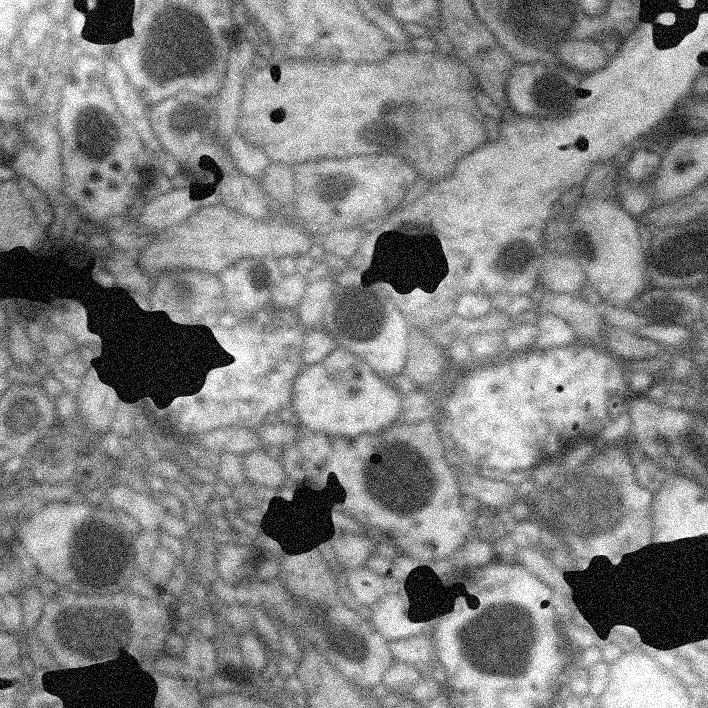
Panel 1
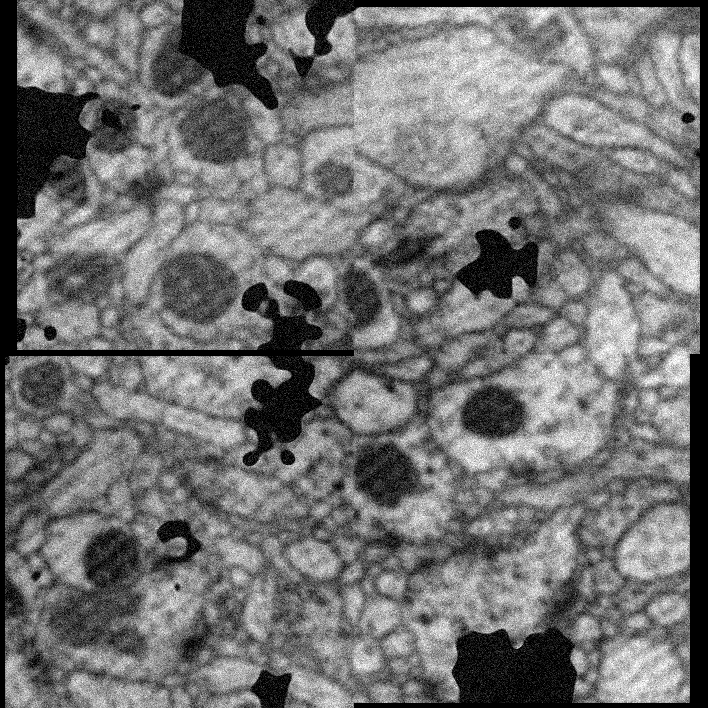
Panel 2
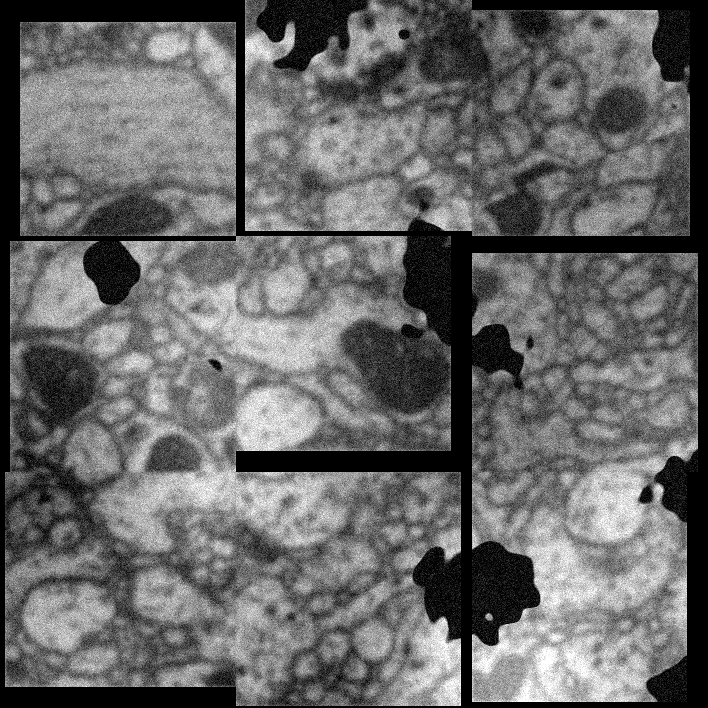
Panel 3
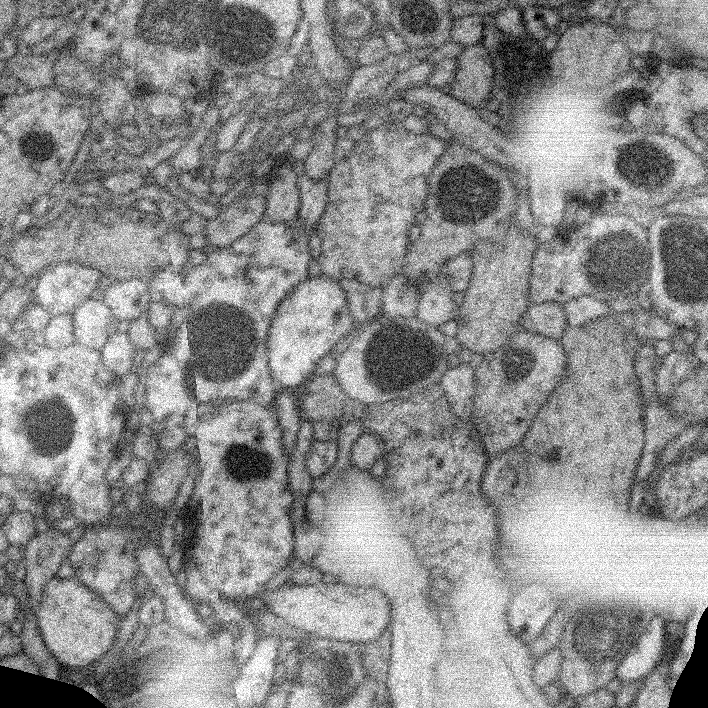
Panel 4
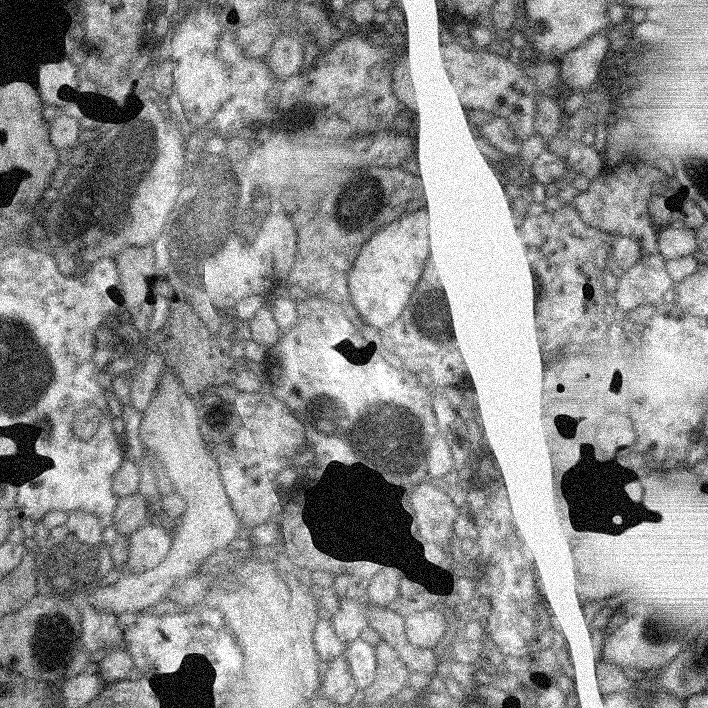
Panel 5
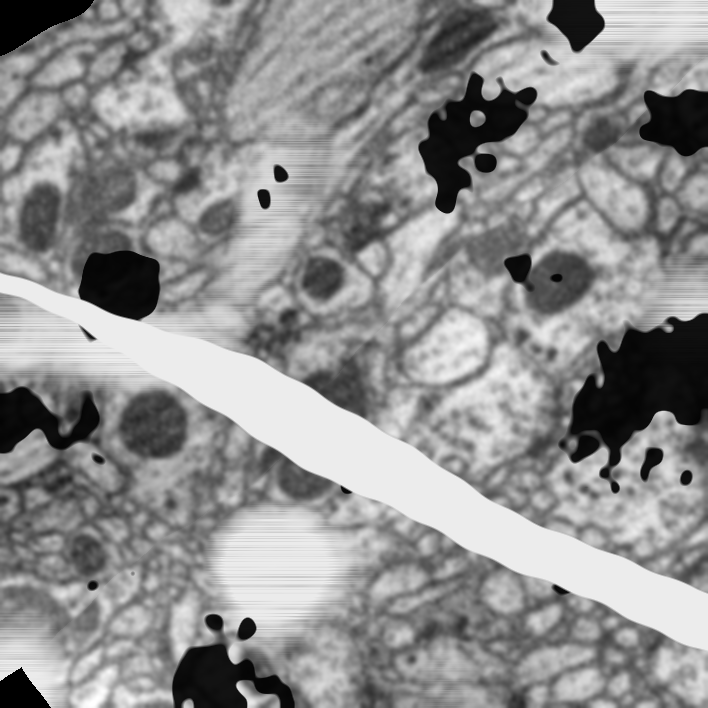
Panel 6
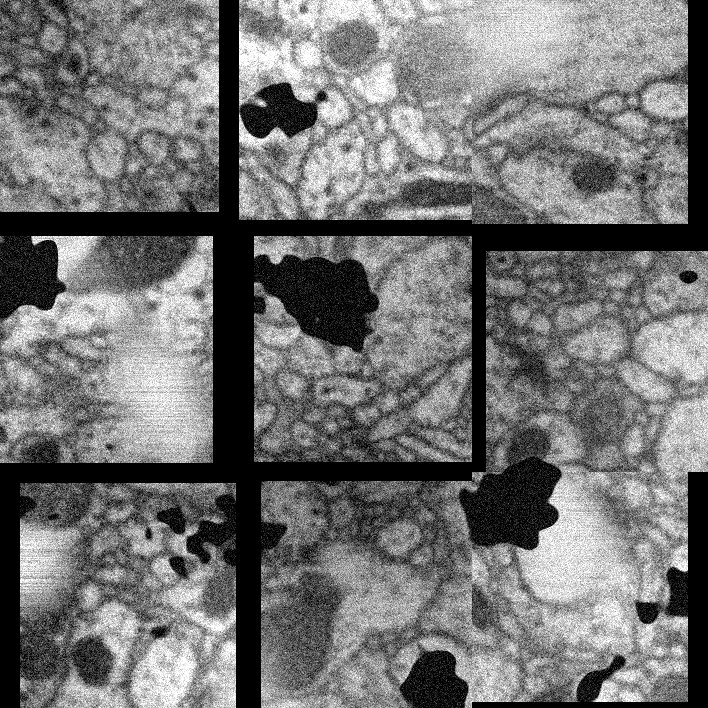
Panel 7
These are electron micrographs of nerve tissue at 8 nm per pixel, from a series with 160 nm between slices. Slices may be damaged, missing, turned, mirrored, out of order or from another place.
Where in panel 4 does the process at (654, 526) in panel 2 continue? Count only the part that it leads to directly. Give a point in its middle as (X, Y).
(77, 627)

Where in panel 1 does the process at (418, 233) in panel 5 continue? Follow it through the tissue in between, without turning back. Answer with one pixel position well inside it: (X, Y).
(340, 395)

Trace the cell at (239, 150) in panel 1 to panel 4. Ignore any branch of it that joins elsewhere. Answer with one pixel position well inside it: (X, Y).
(582, 310)

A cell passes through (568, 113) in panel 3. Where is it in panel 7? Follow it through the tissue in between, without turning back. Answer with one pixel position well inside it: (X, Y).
(333, 109)

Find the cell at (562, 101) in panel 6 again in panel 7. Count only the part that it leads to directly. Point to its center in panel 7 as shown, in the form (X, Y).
(584, 196)

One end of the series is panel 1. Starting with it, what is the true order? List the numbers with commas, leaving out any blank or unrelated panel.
1, 4, 2, 6, 3, 7, 5

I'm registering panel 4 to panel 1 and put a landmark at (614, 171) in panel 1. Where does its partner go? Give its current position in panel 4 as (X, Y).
(439, 644)

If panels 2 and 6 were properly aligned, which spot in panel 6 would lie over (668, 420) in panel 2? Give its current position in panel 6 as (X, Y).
(698, 203)

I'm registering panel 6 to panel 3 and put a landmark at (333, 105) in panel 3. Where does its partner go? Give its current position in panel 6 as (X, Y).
(228, 133)

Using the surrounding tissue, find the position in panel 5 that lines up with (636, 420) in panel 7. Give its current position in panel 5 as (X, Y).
(637, 38)

